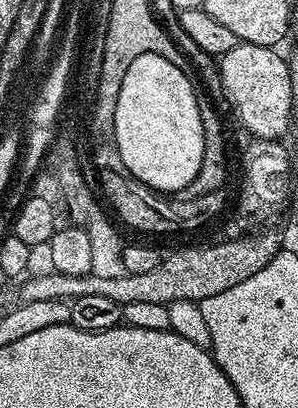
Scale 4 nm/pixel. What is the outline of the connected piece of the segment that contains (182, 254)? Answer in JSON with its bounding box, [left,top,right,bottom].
[17,232,280,307]

